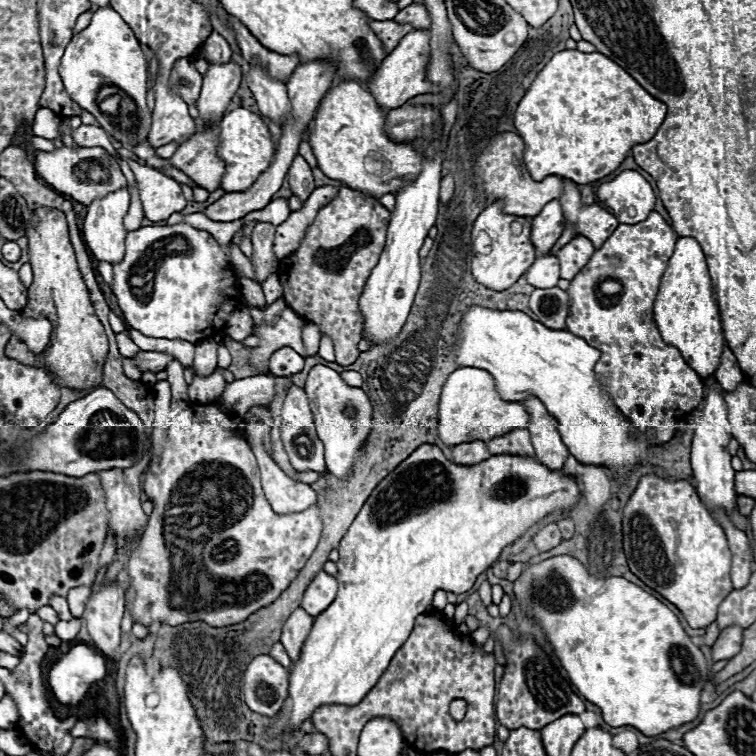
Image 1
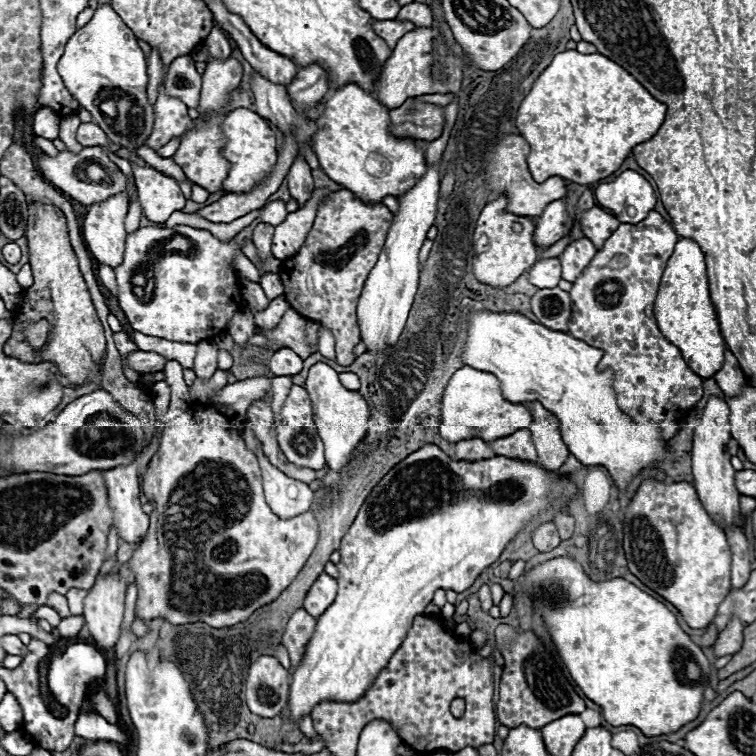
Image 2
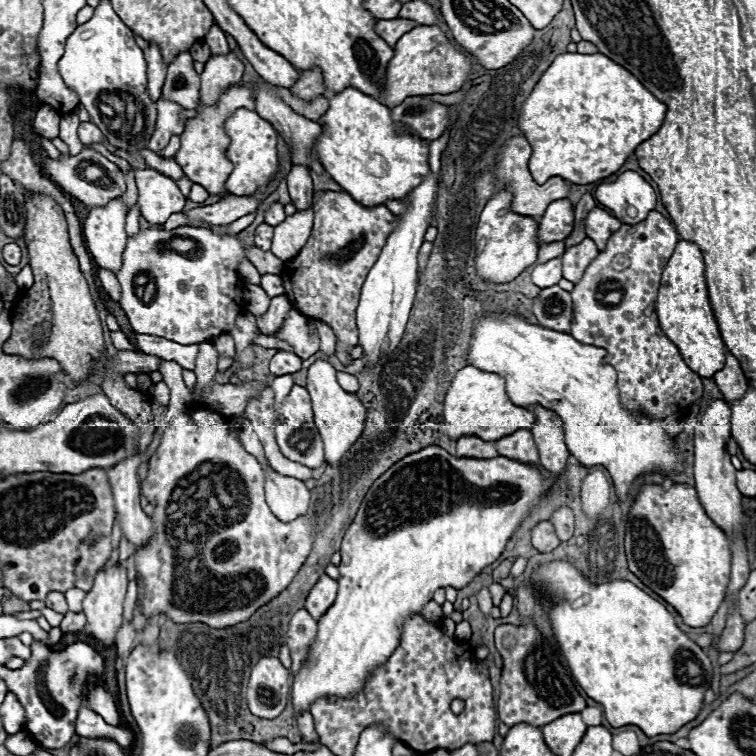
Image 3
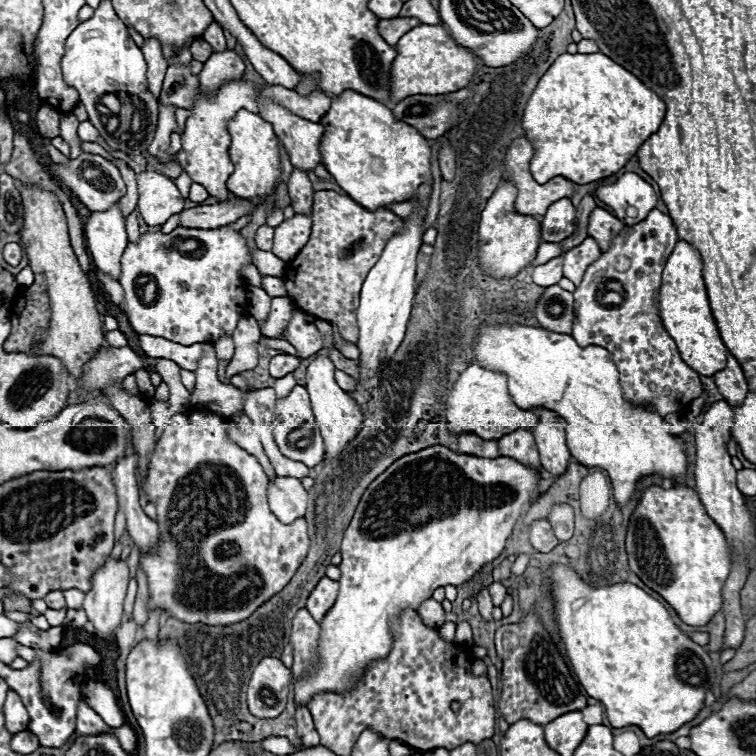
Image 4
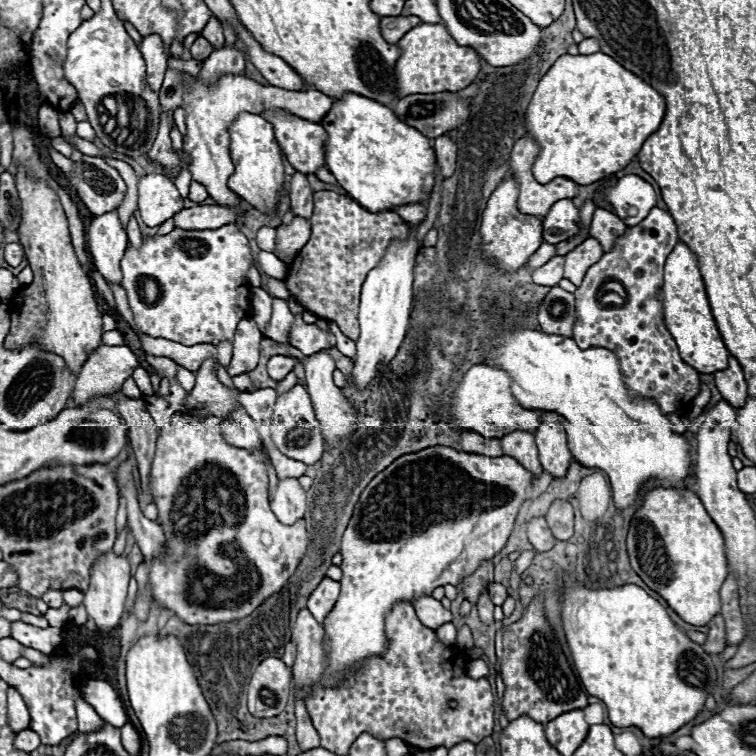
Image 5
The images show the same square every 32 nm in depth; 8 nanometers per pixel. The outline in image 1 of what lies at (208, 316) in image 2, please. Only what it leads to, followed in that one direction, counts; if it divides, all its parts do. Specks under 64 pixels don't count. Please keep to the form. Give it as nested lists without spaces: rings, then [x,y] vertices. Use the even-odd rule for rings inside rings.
[[[178,222],[174,226],[142,226],[138,230],[128,232],[126,236],[126,254],[120,262],[114,264],[114,294],[118,298],[118,306],[130,328],[140,330],[150,338],[168,338],[168,340],[188,340],[198,342],[218,328],[224,326],[228,314],[236,310],[238,302],[238,284],[230,266],[230,246],[220,248],[216,240],[206,230],[192,228],[186,222]],[[180,236],[186,242],[186,250],[170,254],[170,242]]]

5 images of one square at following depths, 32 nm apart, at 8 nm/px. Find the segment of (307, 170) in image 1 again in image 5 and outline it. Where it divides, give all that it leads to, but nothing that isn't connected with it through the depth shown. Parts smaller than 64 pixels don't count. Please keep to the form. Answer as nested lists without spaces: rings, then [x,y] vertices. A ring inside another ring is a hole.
[[[294,172],[290,180],[290,200],[292,200],[292,212],[294,216],[310,218],[312,216],[312,188],[302,172]]]

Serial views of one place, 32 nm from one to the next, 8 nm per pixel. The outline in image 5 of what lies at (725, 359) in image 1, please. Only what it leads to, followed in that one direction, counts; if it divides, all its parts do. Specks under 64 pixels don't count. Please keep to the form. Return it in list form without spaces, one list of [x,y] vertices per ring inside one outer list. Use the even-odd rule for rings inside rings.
[[[734,356],[728,358],[728,368],[716,372],[714,378],[716,378],[716,386],[718,386],[720,394],[724,396],[724,400],[730,406],[734,406],[734,408],[744,406],[746,396],[748,396],[746,380],[742,374],[742,366],[738,364],[738,360]]]

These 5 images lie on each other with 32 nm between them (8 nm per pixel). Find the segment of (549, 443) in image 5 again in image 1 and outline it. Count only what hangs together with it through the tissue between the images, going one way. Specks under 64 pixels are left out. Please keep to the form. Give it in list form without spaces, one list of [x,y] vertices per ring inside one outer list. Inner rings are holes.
[[[534,396],[524,398],[522,404],[526,406],[526,412],[530,416],[530,424],[526,426],[526,430],[530,432],[532,446],[536,450],[536,460],[548,466],[550,470],[560,470],[570,452],[560,440],[556,420],[548,414],[546,406]]]

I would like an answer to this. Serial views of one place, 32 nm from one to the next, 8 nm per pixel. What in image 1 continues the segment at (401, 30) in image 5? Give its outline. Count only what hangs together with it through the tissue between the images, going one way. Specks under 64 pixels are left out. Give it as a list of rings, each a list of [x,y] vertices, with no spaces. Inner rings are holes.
[[[388,20],[388,22],[370,22],[370,28],[372,28],[372,32],[382,40],[386,52],[392,52],[392,50],[398,46],[398,42],[400,42],[408,32],[414,30],[410,24],[404,24],[404,26],[402,26],[402,24],[396,24],[396,22],[392,22],[392,20]]]

